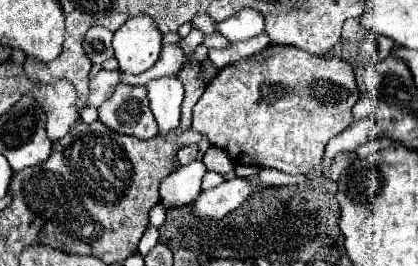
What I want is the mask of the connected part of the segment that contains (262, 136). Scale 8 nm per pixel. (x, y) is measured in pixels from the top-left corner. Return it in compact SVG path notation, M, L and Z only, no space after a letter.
M268 46L266 50L262 50L260 54L254 54L250 58L244 58L244 60L238 60L236 64L230 64L226 68L222 68L208 84L206 84L206 90L202 94L202 98L196 102L194 110L192 110L192 128L200 134L204 134L212 146L220 148L220 150L226 150L226 154L230 156L230 160L234 164L252 164L252 166L262 166L262 168L274 168L274 170L280 170L280 172L286 172L286 174L304 174L308 172L314 164L318 164L324 156L324 148L328 144L328 140L336 134L340 134L342 130L346 130L350 124L352 124L352 106L358 102L360 98L360 92L356 88L356 78L354 78L354 68L342 60L342 58L318 58L314 54L308 54L304 50L298 50L298 48L288 48L288 46Z

